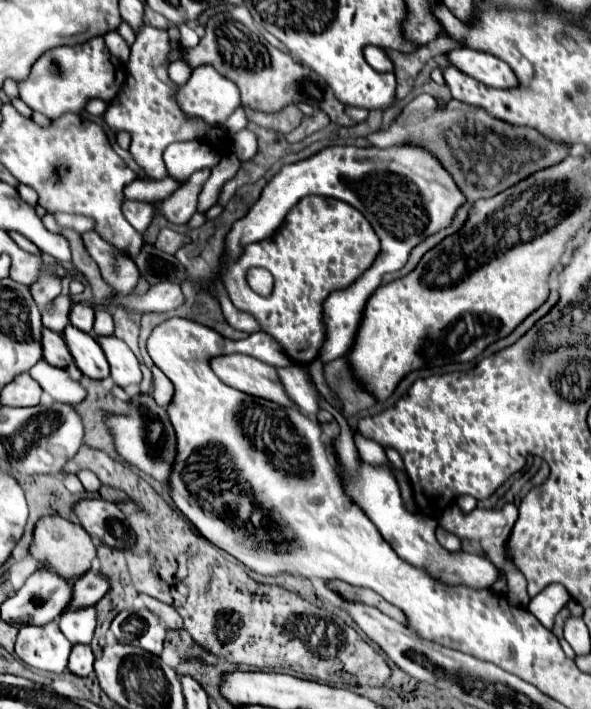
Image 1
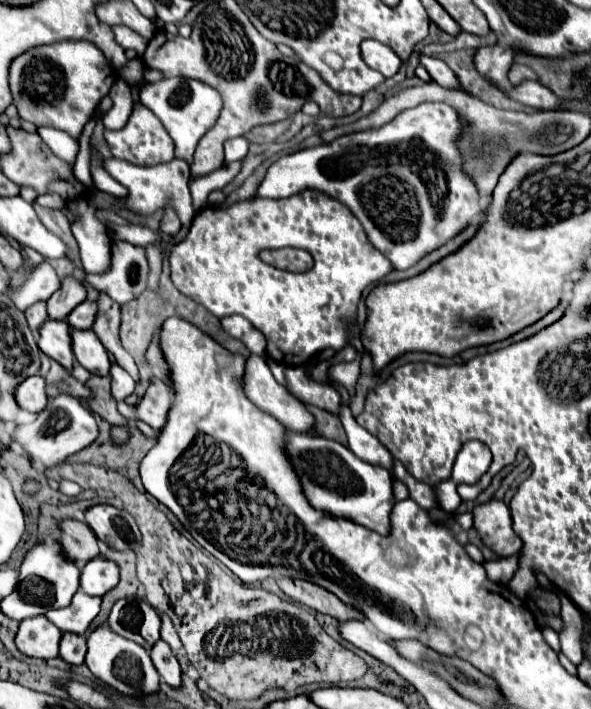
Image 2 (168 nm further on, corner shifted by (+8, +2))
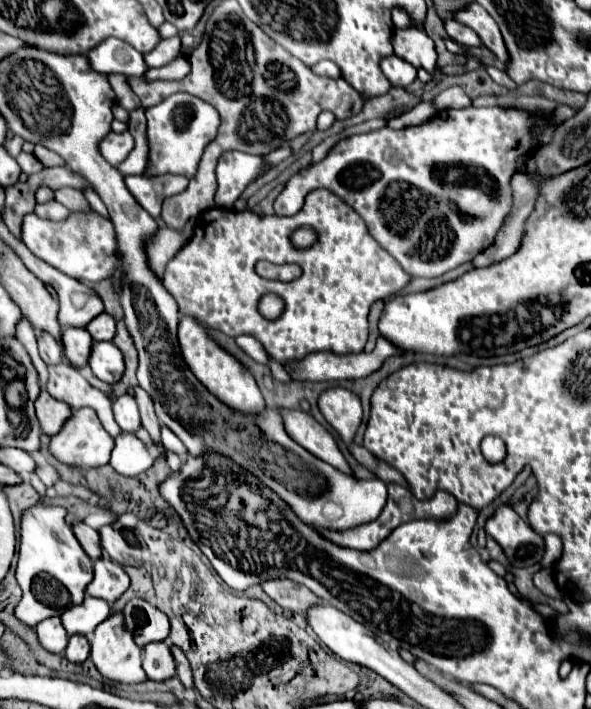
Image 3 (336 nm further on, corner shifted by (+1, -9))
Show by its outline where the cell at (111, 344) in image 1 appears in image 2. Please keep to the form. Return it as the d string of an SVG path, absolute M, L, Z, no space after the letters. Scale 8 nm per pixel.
M112 364L110 376L112 376L112 396L116 402L124 400L126 396L130 396L134 392L134 386L136 386L134 380L118 364Z

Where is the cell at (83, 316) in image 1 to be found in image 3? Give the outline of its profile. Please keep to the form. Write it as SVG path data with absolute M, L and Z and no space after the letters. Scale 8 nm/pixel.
M101 313L85 329L93 337L93 341L111 341L115 335L115 319L107 313Z

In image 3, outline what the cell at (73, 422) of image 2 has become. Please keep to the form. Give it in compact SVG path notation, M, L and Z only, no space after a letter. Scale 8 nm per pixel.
M83 407L83 409L75 411L63 423L61 431L49 439L49 453L57 461L71 465L71 467L81 467L81 469L91 469L91 467L109 463L111 449L113 449L113 437L103 429L103 425L99 423L99 419L91 407Z

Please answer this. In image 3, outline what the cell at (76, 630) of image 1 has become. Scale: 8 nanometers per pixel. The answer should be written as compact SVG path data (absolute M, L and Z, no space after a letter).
M85 597L79 607L71 607L61 615L63 627L67 635L85 635L89 637L99 623L103 623L111 615L111 607L103 599Z

